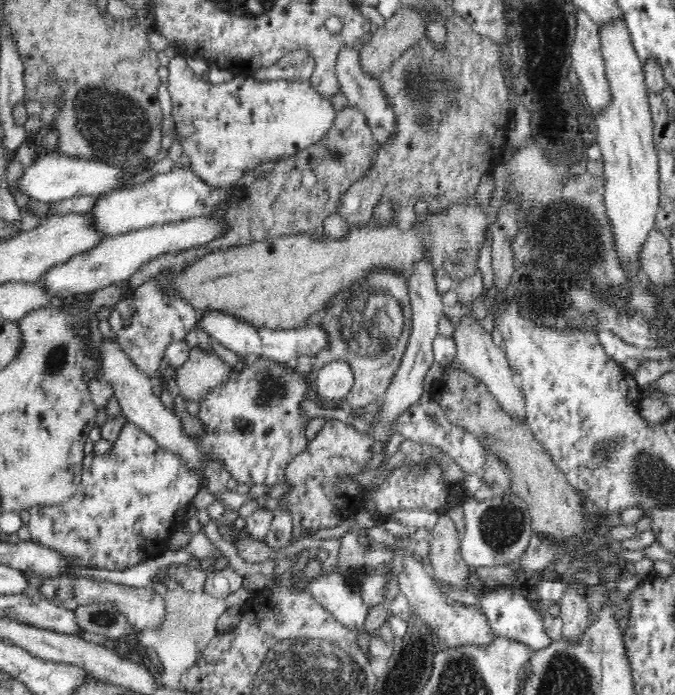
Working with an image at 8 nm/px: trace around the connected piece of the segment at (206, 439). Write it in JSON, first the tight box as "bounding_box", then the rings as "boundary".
{"bounding_box":[200,359,308,487],"boundary":[[[274,359],[258,360],[246,370],[231,372],[221,386],[208,391],[202,398],[200,406],[200,420],[208,428],[208,434],[200,438],[202,450],[210,452],[214,456],[220,456],[232,474],[232,478],[238,480],[238,484],[270,485],[271,487],[282,481],[286,467],[297,454],[300,454],[308,446],[308,438],[304,436],[306,418],[300,416],[300,400],[308,396],[306,382],[300,373],[288,372],[288,368],[278,368]]]}

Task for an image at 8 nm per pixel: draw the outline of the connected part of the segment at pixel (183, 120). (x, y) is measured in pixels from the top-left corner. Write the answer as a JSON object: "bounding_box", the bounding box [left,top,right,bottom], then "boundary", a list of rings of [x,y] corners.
{"bounding_box":[167,56,337,189],"boundary":[[[175,56],[167,68],[172,117],[185,160],[198,178],[205,180],[210,187],[226,189],[226,186],[234,185],[244,176],[244,168],[252,171],[260,164],[292,157],[318,143],[333,126],[337,116],[333,104],[311,86],[309,79],[260,81],[254,77],[234,77],[230,81],[212,84],[193,73],[185,56]]]}

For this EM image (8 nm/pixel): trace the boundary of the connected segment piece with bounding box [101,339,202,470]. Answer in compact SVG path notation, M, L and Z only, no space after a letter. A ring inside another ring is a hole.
M102 339L101 359L101 372L114 390L114 396L121 406L121 414L125 415L129 422L145 430L156 440L158 446L174 454L180 454L180 457L185 459L185 466L193 466L194 470L198 470L198 466L202 464L200 459L202 451L198 449L198 443L186 434L180 418L154 395L149 376L136 368L130 357L114 339Z

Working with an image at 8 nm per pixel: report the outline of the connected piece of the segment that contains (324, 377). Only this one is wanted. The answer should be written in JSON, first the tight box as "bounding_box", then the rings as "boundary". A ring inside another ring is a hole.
{"bounding_box":[315,360,354,407],"boundary":[[[332,360],[318,369],[315,384],[316,404],[327,407],[344,399],[350,393],[354,384],[354,375],[345,360]]]}

